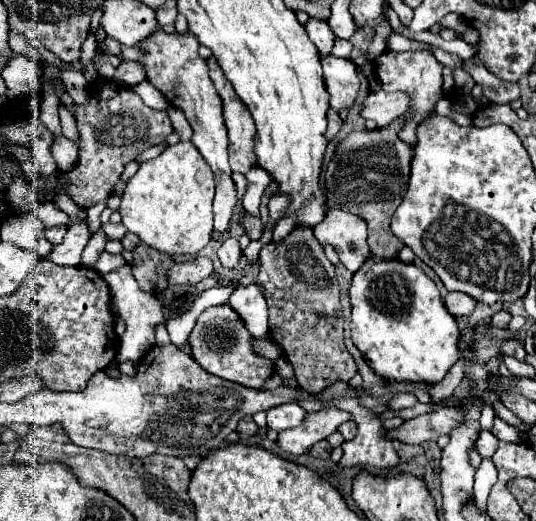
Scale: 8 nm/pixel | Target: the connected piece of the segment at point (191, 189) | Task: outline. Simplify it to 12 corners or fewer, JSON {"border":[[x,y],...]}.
{"border":[[191,142],[141,162],[121,222],[155,250],[213,234],[213,172]]}

